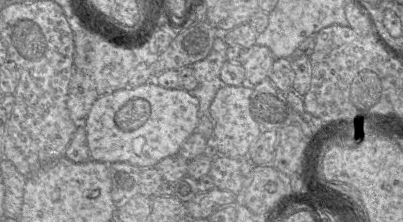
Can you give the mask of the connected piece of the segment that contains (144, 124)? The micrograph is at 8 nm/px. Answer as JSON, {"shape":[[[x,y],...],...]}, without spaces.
{"shape":[[[151,80],[134,88],[99,96],[82,123],[87,135],[90,160],[106,164],[127,162],[145,169],[155,167],[162,159],[177,154],[184,141],[196,131],[199,119],[199,100],[195,96],[182,88],[166,89]]]}

